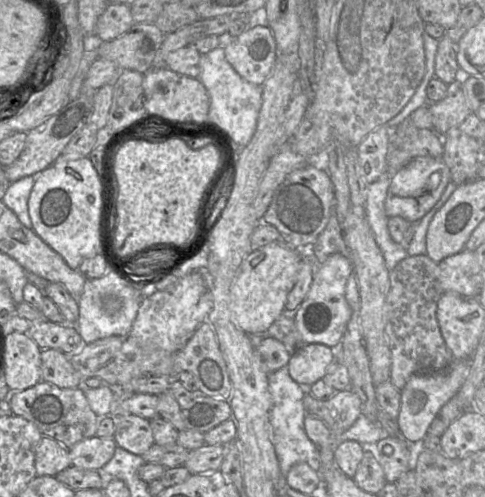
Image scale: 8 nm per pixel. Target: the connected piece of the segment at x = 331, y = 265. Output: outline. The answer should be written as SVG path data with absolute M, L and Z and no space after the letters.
M333 254L317 266L310 289L295 315L295 325L302 344L318 343L332 349L339 347L346 326L353 317L345 298L347 280L352 273L351 260L341 254Z

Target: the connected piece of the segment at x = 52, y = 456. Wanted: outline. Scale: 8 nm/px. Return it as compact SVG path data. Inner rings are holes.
M43 436L35 454L37 476L56 476L70 466L69 450L58 441Z

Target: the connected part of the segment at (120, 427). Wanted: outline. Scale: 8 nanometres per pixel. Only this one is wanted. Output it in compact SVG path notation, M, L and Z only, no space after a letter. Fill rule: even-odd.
M133 414L113 418L115 418L113 439L117 446L142 456L155 443L150 420Z

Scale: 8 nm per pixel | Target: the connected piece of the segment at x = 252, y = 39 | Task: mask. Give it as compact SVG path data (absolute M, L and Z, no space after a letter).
M268 25L254 26L237 37L219 35L225 58L246 81L262 86L270 75L278 48Z

